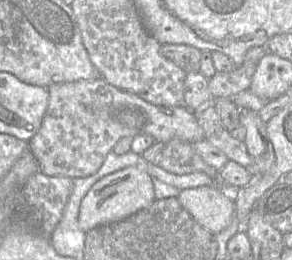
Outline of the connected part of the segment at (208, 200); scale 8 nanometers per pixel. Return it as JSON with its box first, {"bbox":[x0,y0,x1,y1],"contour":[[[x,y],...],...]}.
{"bbox":[177,185,235,235],"contour":[[[218,185],[183,189],[177,199],[213,235],[228,227],[235,216],[234,201]]]}

